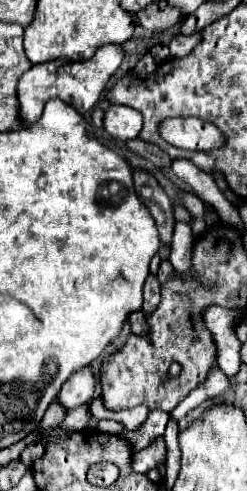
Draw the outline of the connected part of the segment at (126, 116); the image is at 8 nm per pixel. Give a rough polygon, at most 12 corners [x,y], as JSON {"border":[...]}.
{"border":[[113,104],[105,130],[119,140],[141,132],[141,112]]}

